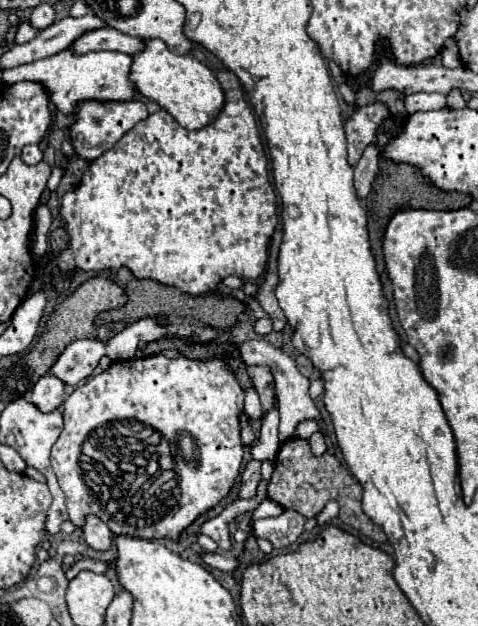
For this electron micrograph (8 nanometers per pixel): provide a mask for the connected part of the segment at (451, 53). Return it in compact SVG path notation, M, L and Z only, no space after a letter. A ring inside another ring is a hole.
M448 38L444 42L444 48L442 48L442 64L446 68L456 68L460 66L460 56L458 56L458 48L456 48L456 42L454 38Z

